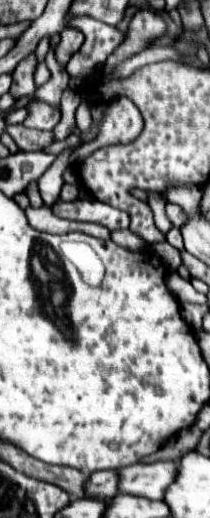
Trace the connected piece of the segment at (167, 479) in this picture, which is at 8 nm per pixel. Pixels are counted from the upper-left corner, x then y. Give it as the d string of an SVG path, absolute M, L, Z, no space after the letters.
M174 461L158 463L136 463L130 467L118 469L118 491L140 495L146 499L162 499L166 487L176 477Z

